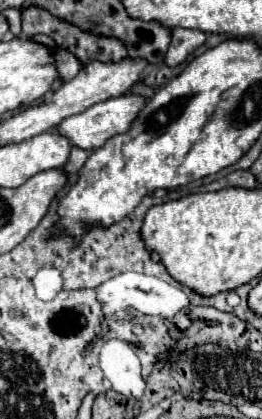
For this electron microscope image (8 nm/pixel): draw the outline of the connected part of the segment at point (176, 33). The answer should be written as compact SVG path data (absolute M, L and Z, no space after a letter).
M175 28L171 34L171 44L165 56L165 64L175 68L181 62L189 58L201 44L205 42L205 34L199 30L185 30L185 28Z

